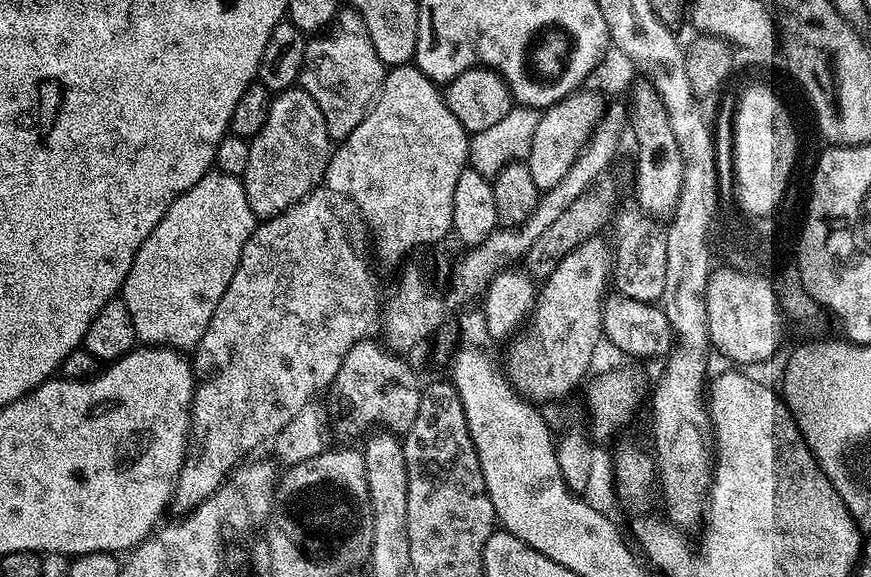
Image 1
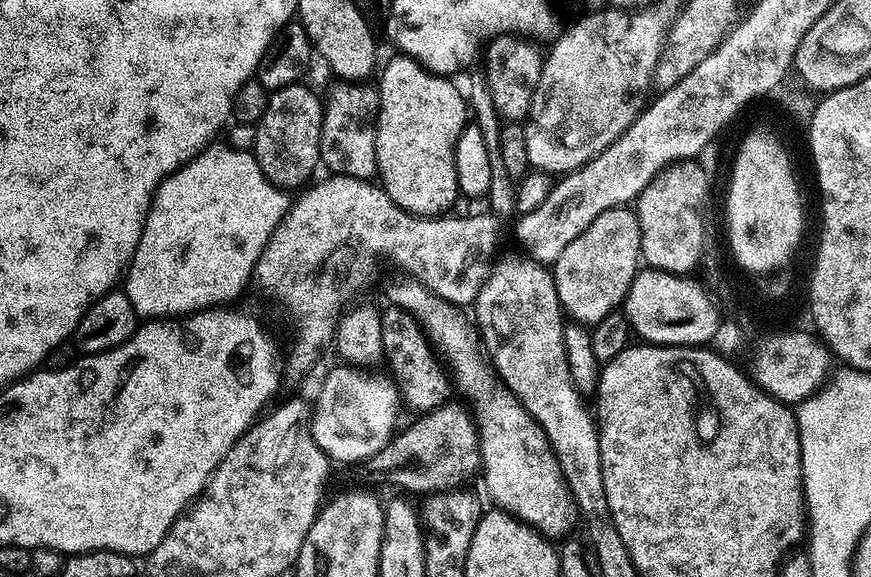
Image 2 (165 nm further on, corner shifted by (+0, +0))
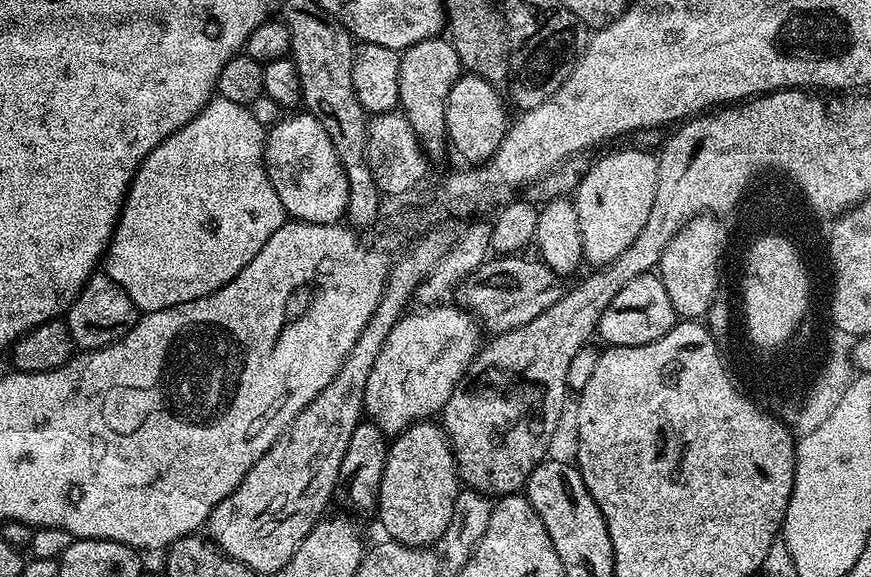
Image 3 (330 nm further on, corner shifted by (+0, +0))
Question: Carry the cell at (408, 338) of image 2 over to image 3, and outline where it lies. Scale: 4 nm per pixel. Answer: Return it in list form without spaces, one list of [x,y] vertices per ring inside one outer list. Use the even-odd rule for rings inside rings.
[[[504,254],[483,263],[476,272],[457,285],[455,303],[476,312],[482,308],[488,308],[488,312],[500,312],[500,324],[511,324],[513,328],[526,326],[526,322],[538,318],[542,310],[554,306],[560,300],[562,280],[539,259],[523,260],[522,257],[520,254]]]

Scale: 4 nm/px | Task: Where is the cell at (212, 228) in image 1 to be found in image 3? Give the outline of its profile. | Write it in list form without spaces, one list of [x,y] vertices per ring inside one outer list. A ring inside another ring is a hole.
[[[219,98],[209,100],[193,120],[186,122],[186,126],[179,128],[170,138],[166,138],[153,150],[140,164],[136,171],[136,177],[132,185],[128,187],[128,195],[124,197],[124,206],[120,209],[120,218],[116,222],[116,228],[112,232],[112,240],[108,244],[108,251],[102,257],[102,268],[108,277],[118,286],[130,294],[130,298],[136,303],[141,313],[166,310],[170,306],[178,306],[182,302],[190,302],[226,286],[226,282],[233,280],[243,268],[248,265],[250,258],[270,242],[270,234],[278,230],[286,222],[286,213],[281,199],[275,193],[270,178],[264,166],[264,143],[266,128],[254,118],[251,107],[238,102],[226,102]]]

